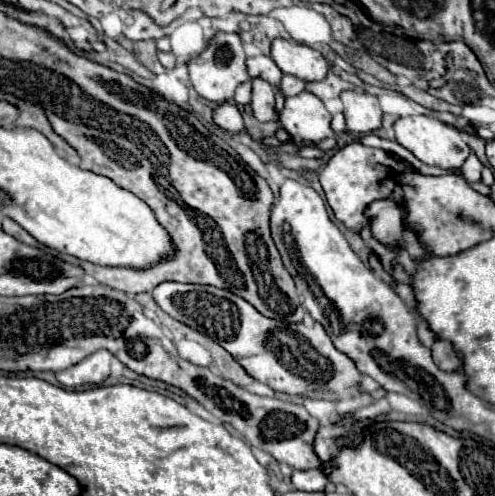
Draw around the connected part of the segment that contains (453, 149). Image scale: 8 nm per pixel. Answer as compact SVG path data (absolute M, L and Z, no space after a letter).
M426 115L402 117L394 123L394 131L396 131L396 141L402 147L406 147L414 157L418 157L426 165L434 165L440 169L460 169L462 163L472 153L470 147L462 141L462 135L458 129L448 127L446 123L434 117L426 117Z

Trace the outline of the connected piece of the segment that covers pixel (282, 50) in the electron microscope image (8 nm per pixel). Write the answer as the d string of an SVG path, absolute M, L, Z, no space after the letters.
M274 39L272 59L282 73L294 75L302 81L322 81L330 69L328 61L316 49L284 39Z

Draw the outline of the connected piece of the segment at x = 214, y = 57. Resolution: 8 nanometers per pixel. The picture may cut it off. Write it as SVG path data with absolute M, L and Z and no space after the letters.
M216 33L214 39L208 43L208 47L188 63L188 71L190 71L192 87L200 97L214 103L232 101L236 87L250 79L246 71L246 55L238 33Z

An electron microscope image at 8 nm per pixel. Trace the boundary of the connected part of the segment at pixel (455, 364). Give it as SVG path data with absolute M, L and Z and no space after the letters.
M438 339L432 345L432 357L434 357L434 363L442 371L456 371L456 369L462 367L462 359L458 359L458 353L454 351L454 345L446 343L444 339Z

